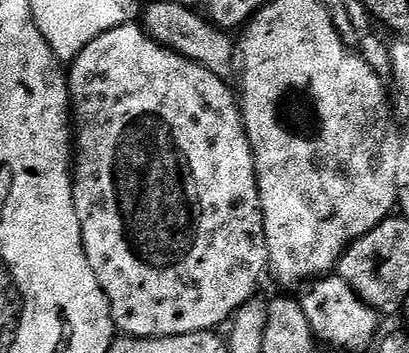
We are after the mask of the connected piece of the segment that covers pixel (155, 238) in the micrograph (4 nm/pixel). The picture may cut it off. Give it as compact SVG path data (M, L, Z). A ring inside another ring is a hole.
M138 23L122 24L113 30L109 30L105 34L101 34L97 38L93 38L93 42L89 42L89 46L85 46L85 50L81 50L81 54L76 60L70 61L69 64L69 87L71 89L71 111L73 113L73 128L77 135L73 140L73 202L77 210L77 222L81 226L81 238L83 239L83 249L89 258L89 266L93 266L93 274L97 274L97 282L101 286L101 290L107 296L107 301L111 307L111 317L115 320L116 329L125 336L180 336L181 334L193 334L194 332L209 332L218 329L218 324L226 325L231 317L235 315L235 311L256 295L255 292L259 288L259 279L265 276L268 271L267 267L267 243L265 242L265 226L263 225L263 211L261 210L261 202L259 201L259 179L255 173L255 155L251 149L251 143L247 137L247 131L243 125L243 113L241 111L240 101L231 93L231 88L227 85L228 81L222 76L213 74L209 70L205 70L205 66L201 66L197 62L193 62L189 58L185 58L181 54L177 54L173 50L169 50L165 46L161 46L152 38L147 29Z

